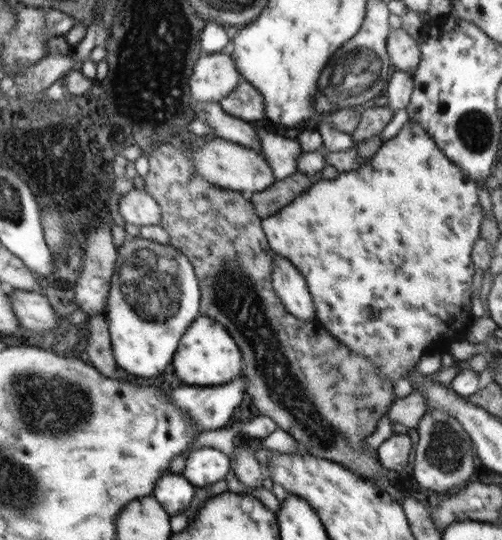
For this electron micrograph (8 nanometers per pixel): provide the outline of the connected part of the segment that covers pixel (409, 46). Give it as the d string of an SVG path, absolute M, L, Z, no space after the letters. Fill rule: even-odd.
M404 29L393 30L387 39L387 54L395 70L413 73L421 60L421 49Z

